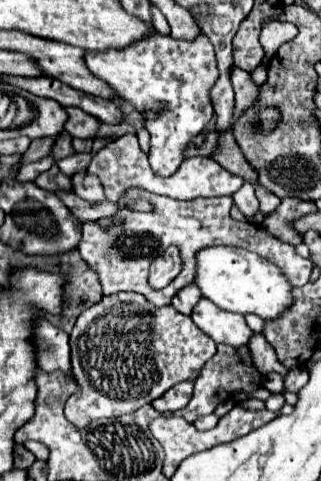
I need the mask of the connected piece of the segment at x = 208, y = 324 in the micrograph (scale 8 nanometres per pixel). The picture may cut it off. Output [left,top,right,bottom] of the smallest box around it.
[191,297,253,349]

